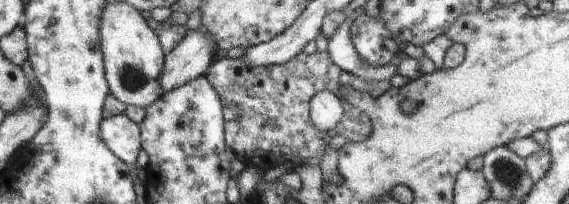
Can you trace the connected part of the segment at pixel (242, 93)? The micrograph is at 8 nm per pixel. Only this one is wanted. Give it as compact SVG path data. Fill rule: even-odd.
M312 49L311 56L302 52L300 56L290 59L283 65L250 67L242 59L231 59L222 55L217 55L211 62L212 66L205 76L220 94L225 105L226 144L232 148L246 166L255 166L263 172L279 166L284 161L292 164L293 167L297 165L319 166L325 159L331 147L330 140L334 140L334 136L345 136L348 141L354 142L363 141L370 136L372 126L369 116L352 106L346 99L342 99L345 113L339 126L321 131L313 125L309 117L310 99L323 90L329 90L340 98L339 78L343 70L330 60L327 51Z

